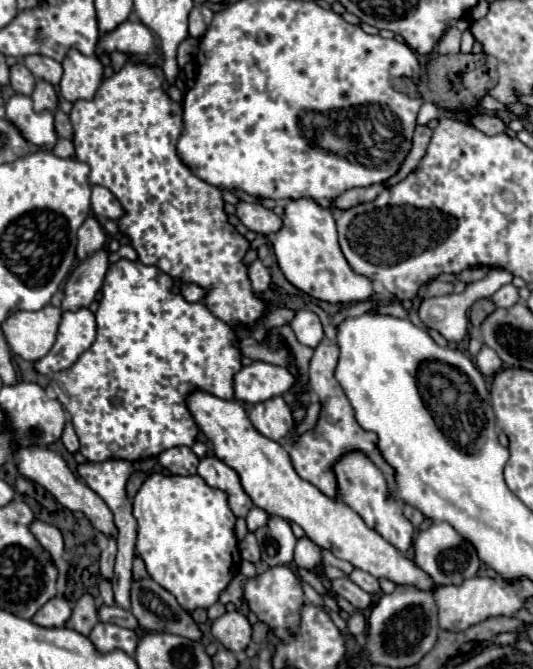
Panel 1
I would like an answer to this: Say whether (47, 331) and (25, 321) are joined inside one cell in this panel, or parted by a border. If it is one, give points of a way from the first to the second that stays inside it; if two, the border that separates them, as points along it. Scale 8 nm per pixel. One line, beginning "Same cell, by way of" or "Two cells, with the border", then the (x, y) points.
Same cell, by way of (38, 326)

